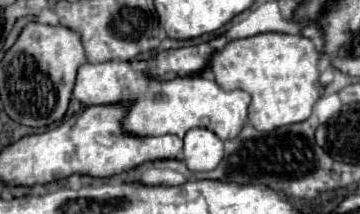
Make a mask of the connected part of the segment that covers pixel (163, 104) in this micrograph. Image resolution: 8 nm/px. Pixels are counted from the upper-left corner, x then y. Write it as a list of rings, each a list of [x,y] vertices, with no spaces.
[[[106,61],[98,65],[84,63],[78,69],[74,97],[84,107],[130,101],[134,107],[133,116],[126,116],[122,127],[125,132],[138,137],[168,133],[184,137],[184,133],[194,127],[206,127],[224,141],[234,139],[242,131],[250,105],[250,95],[246,95],[246,91],[224,91],[210,77],[192,75],[160,81],[142,71],[134,71],[128,61]]]

